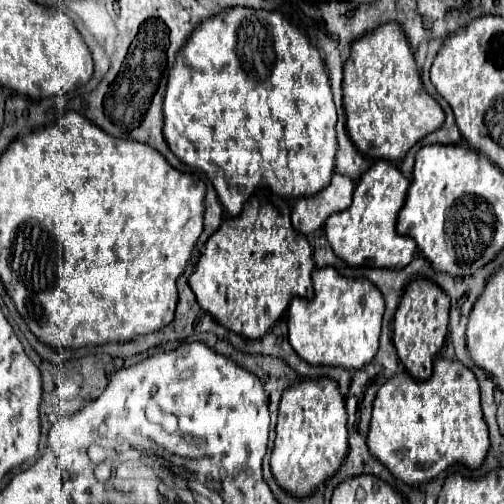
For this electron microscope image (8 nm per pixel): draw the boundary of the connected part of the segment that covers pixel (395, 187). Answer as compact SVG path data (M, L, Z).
M380 159L372 163L368 173L364 173L364 177L356 183L352 205L326 219L324 233L334 253L350 265L390 269L408 265L416 253L416 243L408 239L408 235L400 235L396 229L396 219L404 205L408 185L408 179L390 161Z

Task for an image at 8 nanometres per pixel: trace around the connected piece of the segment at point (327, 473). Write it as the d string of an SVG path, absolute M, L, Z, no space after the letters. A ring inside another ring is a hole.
M320 377L304 379L290 385L280 399L276 439L272 447L270 467L280 487L288 493L304 497L310 495L320 483L332 477L342 459L348 455L348 431L344 397L338 391L338 383Z

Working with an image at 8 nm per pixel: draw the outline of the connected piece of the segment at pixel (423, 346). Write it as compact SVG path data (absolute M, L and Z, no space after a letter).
M414 279L406 285L398 311L394 315L392 341L400 361L404 363L408 373L418 381L428 379L432 373L432 359L438 355L448 333L448 309L450 309L448 295L434 281Z

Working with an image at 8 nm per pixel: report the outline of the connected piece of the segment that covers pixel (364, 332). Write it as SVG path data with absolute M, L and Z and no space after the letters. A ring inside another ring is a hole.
M334 267L316 269L312 273L314 283L314 297L312 299L300 299L294 297L288 307L288 337L294 351L312 365L334 365L344 369L360 369L366 363L372 361L372 357L378 351L378 337L380 337L380 325L384 315L384 297L372 281L364 281L364 277L350 279L340 275Z

